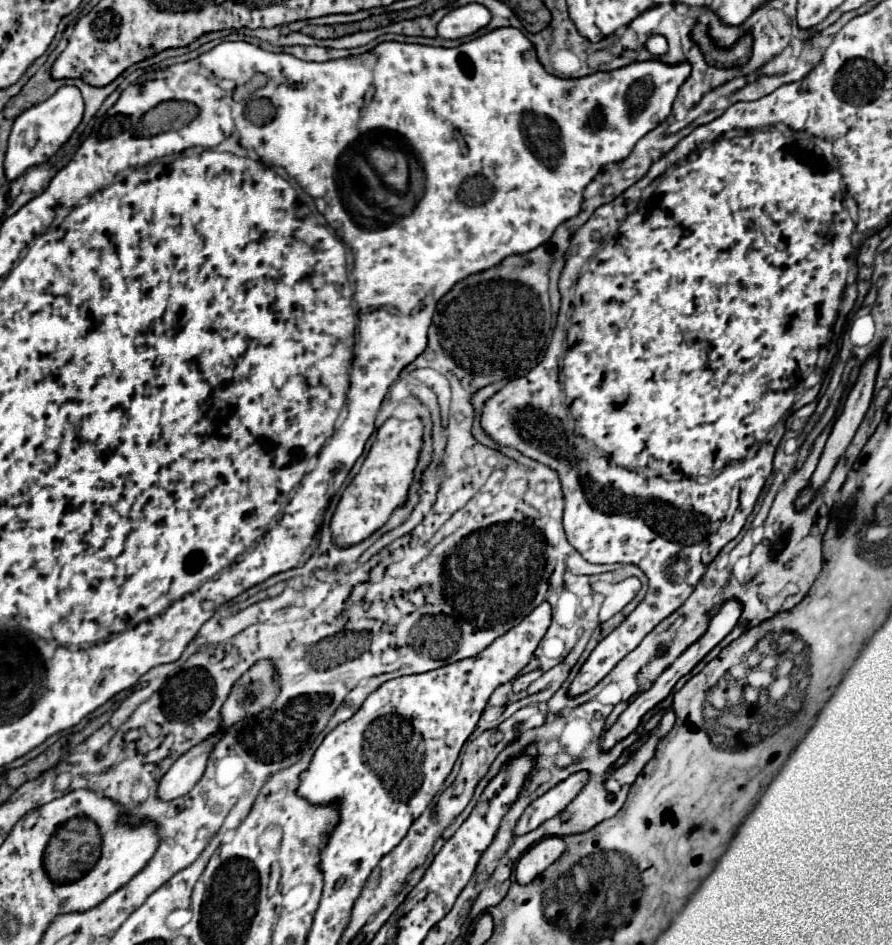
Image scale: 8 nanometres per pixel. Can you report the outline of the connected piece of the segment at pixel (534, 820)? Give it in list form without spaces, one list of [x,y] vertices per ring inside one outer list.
[[[575,772],[569,778],[561,780],[557,786],[553,786],[549,792],[545,792],[543,796],[539,796],[537,800],[533,800],[527,810],[523,812],[521,820],[515,826],[515,836],[527,834],[531,830],[535,830],[537,826],[541,826],[545,820],[557,816],[559,812],[563,812],[563,808],[583,790],[583,786],[589,780],[589,772]]]

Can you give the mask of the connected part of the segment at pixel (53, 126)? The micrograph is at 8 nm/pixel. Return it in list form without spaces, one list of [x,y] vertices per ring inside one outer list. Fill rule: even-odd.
[[[61,86],[53,96],[49,96],[45,102],[31,106],[21,116],[15,118],[9,144],[5,152],[5,176],[7,180],[19,178],[27,168],[47,162],[73,134],[73,130],[79,126],[83,118],[83,98],[79,88],[75,86]]]

